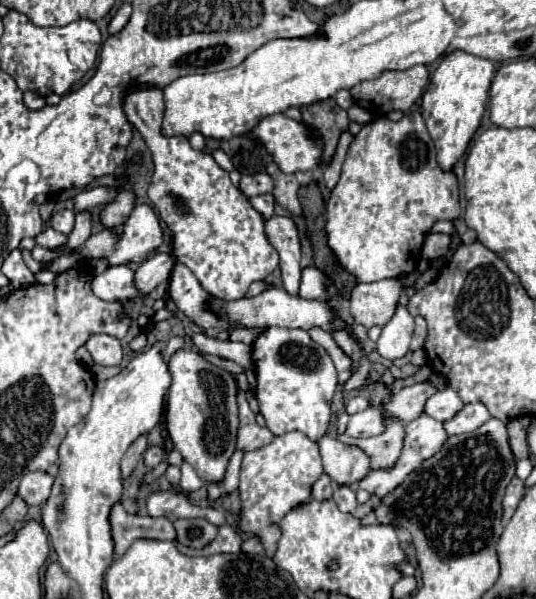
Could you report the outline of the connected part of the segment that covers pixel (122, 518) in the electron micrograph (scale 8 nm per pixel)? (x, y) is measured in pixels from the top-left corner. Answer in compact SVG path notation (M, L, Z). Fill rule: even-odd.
M121 504L113 506L111 512L111 530L115 540L115 554L123 556L127 548L139 538L151 540L175 540L175 528L167 518L151 518L127 514Z

